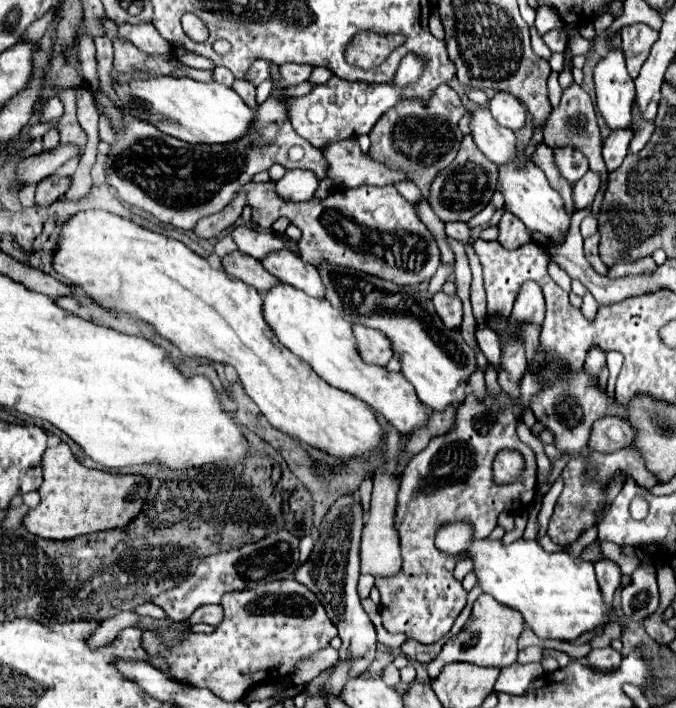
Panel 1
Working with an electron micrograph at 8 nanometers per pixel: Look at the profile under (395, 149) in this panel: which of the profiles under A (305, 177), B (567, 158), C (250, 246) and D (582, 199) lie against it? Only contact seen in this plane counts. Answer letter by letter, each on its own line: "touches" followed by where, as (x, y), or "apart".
A: apart
B: apart
C: apart
D: apart

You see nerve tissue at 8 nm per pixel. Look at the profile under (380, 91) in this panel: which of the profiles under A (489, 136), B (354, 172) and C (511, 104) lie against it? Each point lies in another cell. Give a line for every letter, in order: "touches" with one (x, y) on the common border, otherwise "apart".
A: apart
B: touches (338, 142)
C: apart

